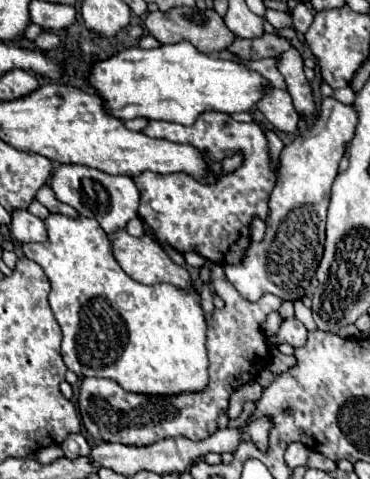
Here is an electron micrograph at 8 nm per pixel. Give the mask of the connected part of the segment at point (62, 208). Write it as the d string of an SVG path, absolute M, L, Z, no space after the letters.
M41 186L41 190L37 192L37 196L35 196L49 212L59 212L59 214L67 214L67 216L71 216L71 218L75 218L77 216L77 212L69 206L69 204L63 204L63 202L59 202L57 198L55 198L55 194L53 194L53 190L51 190L51 186Z

